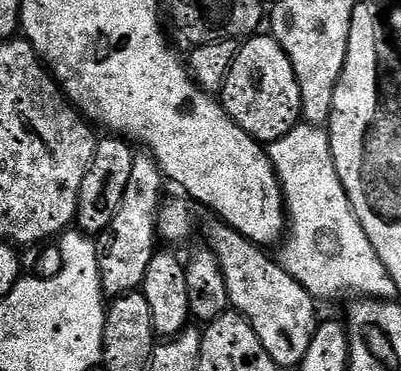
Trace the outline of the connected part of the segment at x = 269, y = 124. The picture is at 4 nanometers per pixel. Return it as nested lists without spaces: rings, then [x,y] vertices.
[[[255,35],[241,42],[236,59],[222,84],[222,108],[240,128],[256,140],[269,143],[288,135],[302,121],[302,96],[296,71],[272,35]]]

